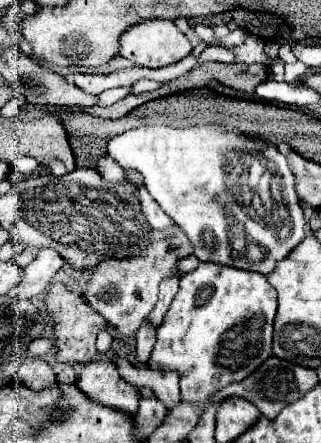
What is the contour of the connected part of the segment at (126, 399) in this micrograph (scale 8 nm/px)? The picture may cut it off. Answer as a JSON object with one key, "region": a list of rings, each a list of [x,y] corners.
{"region":[[[103,356],[101,360],[83,364],[77,388],[97,404],[115,408],[119,412],[125,412],[127,416],[137,414],[139,406],[137,388],[129,386],[125,380],[119,378],[111,356]]]}

